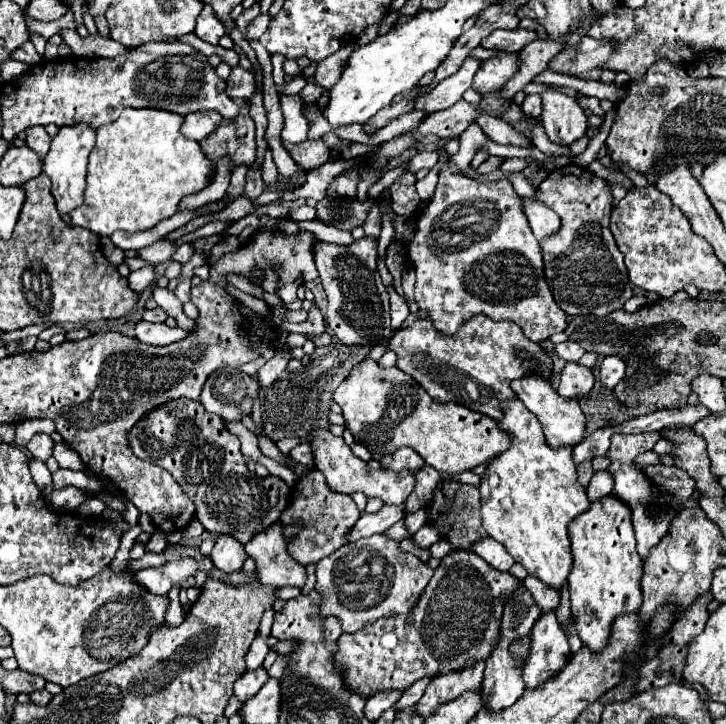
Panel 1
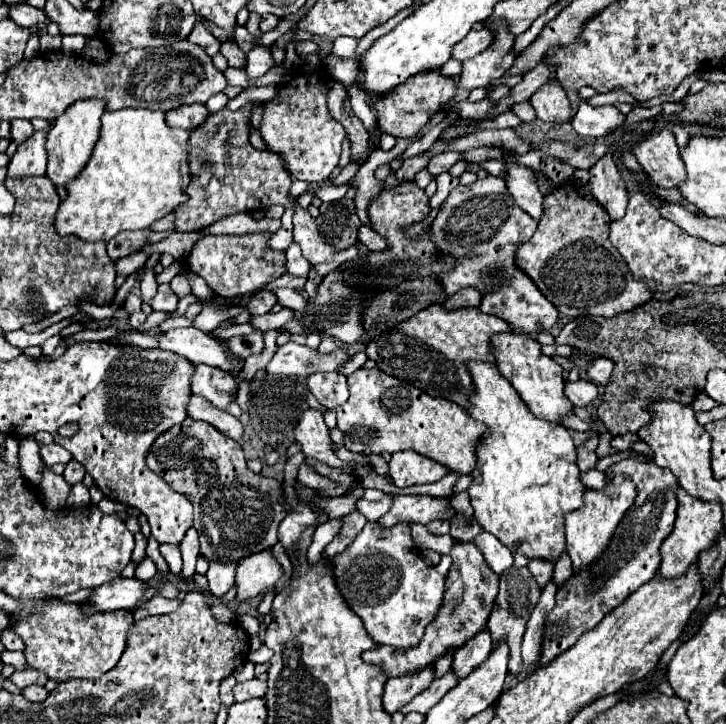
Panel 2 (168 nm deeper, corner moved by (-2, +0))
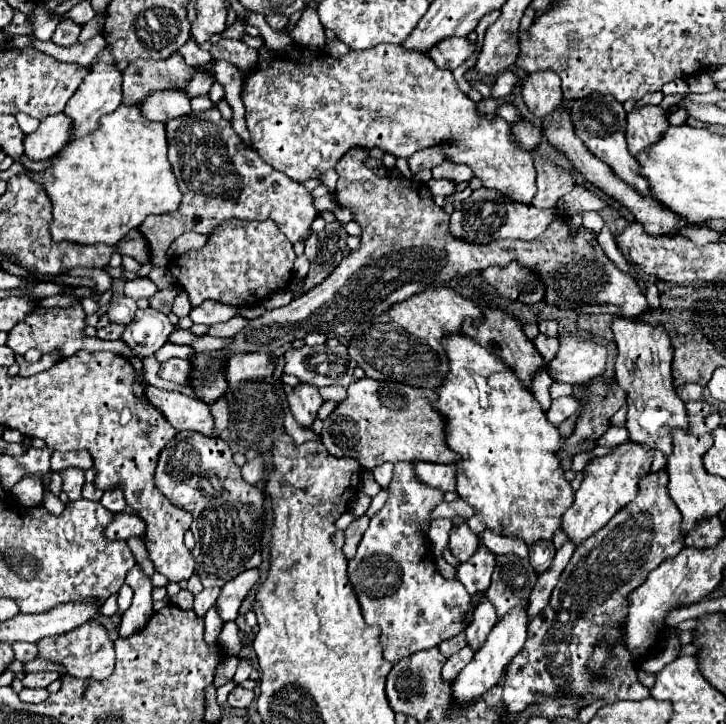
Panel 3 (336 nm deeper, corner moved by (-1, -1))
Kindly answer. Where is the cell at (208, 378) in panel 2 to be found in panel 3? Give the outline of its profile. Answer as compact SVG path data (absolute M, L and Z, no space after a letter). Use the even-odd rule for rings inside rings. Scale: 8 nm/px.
M169 359L161 363L161 369L159 369L159 375L163 379L177 383L177 385L189 385L191 373L193 373L193 365L189 359Z

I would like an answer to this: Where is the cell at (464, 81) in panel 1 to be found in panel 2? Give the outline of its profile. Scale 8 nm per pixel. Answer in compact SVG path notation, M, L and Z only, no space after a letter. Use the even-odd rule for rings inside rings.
M504 20L500 24L492 24L488 28L494 36L492 44L480 52L478 56L466 60L462 66L462 78L460 88L474 90L474 88L486 88L490 80L504 76L504 72L514 64L516 52L514 52L514 38L508 28L504 28Z

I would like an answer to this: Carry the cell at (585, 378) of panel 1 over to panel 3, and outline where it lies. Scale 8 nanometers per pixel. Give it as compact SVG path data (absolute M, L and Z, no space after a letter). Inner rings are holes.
M573 395L569 397L559 397L559 399L553 399L551 403L551 409L547 411L547 419L553 423L553 425L559 425L561 421L565 421L571 413L579 411L579 399L575 399Z

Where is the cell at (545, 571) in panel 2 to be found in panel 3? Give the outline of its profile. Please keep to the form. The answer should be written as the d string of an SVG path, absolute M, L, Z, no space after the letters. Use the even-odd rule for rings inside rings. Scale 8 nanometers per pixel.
M539 541L529 547L529 561L537 573L547 571L553 555L555 555L555 547L551 541Z

